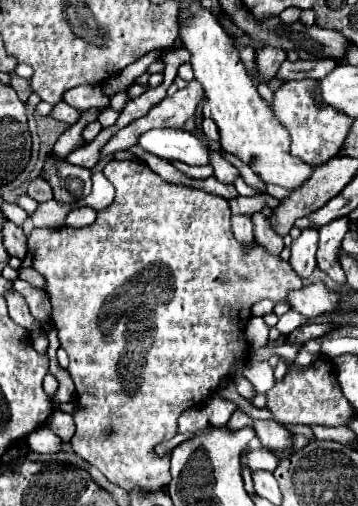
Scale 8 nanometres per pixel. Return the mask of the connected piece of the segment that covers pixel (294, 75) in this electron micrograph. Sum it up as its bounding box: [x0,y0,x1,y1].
[276,58,336,80]

